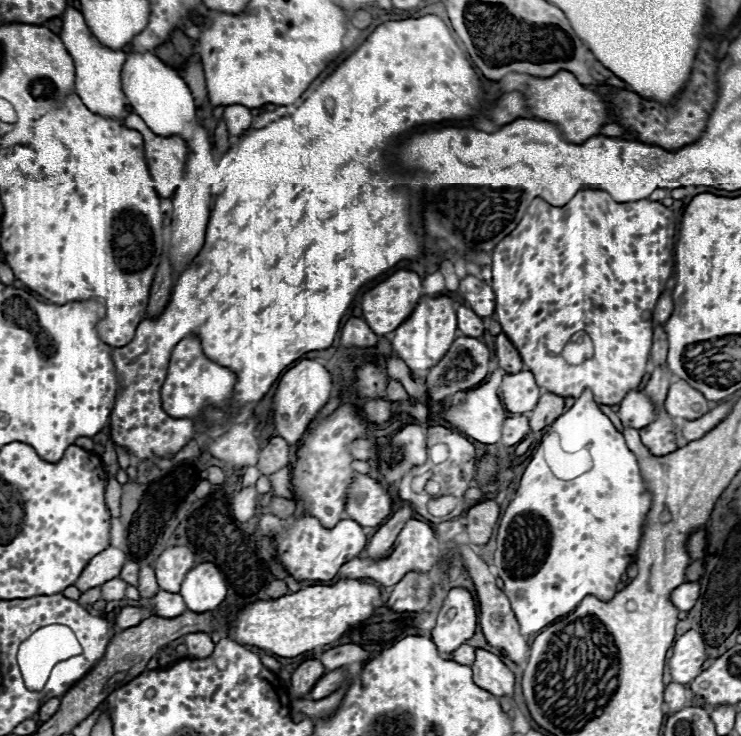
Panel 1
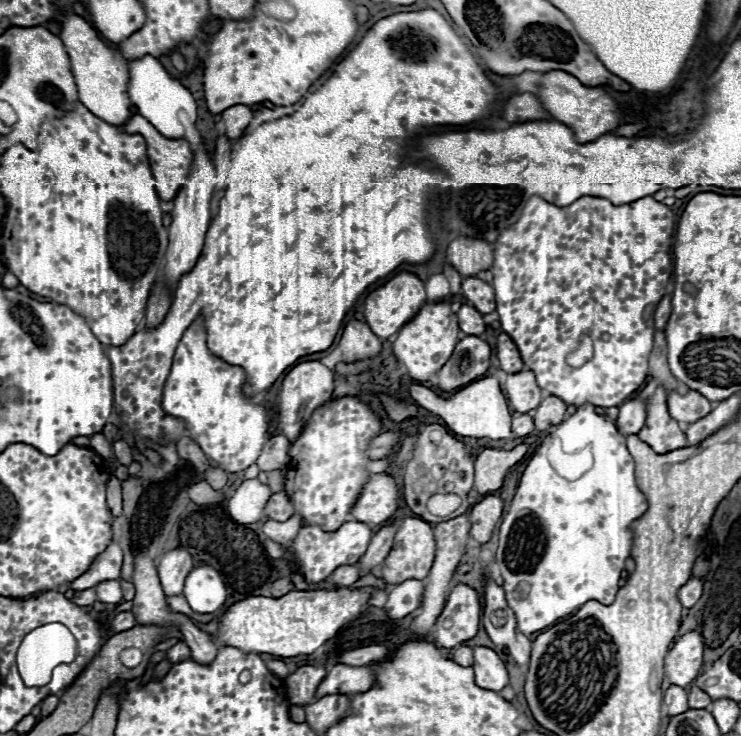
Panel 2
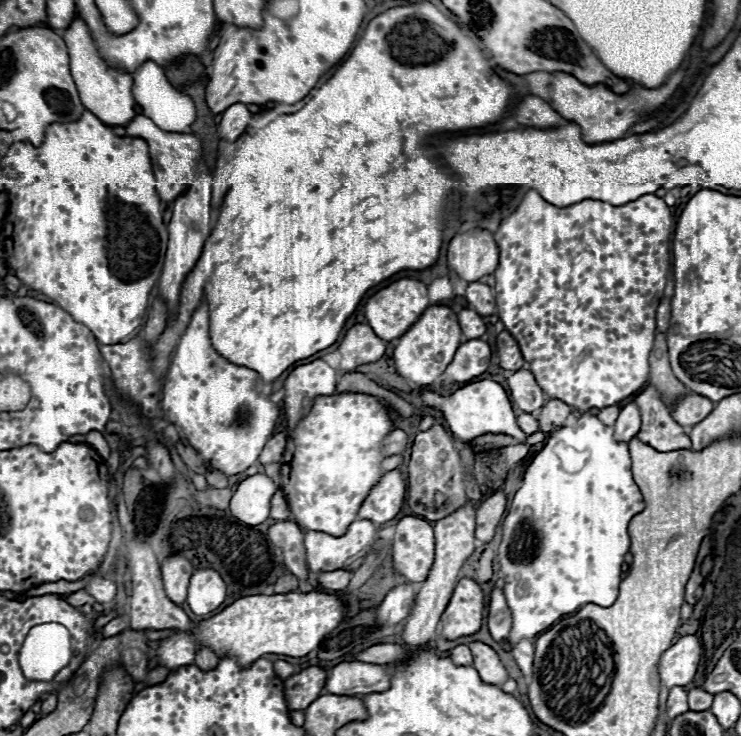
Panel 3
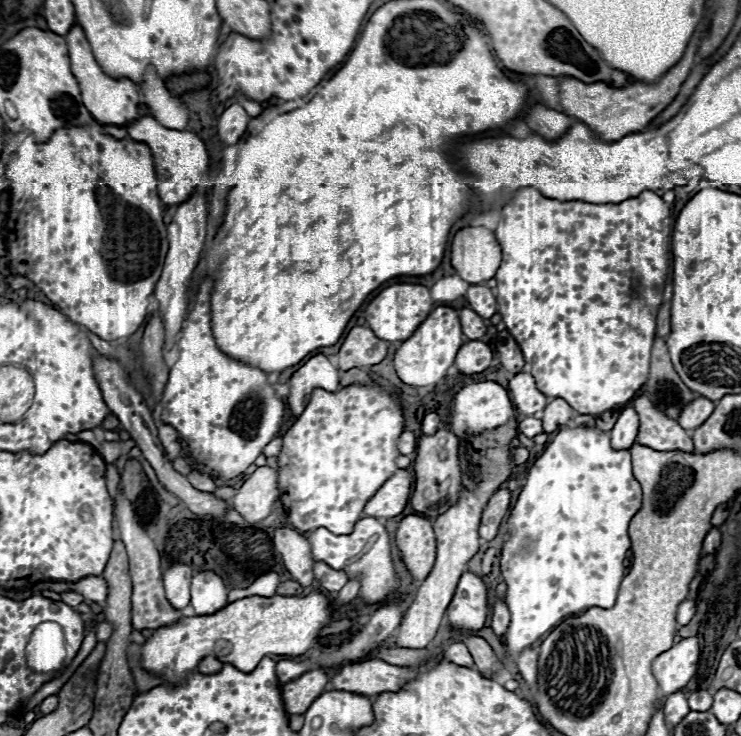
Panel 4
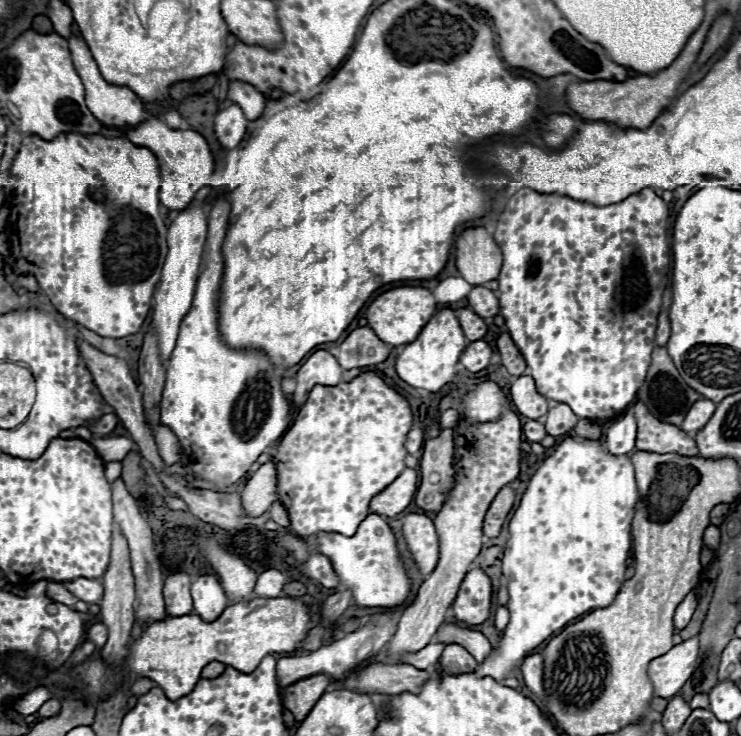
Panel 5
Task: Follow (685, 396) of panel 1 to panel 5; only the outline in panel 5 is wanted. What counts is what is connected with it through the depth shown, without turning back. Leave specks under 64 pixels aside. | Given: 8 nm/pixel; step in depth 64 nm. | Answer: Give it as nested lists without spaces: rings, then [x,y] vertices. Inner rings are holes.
[[[698,400],[694,402],[694,406],[690,406],[690,410],[686,412],[686,418],[682,422],[682,430],[684,432],[698,432],[714,414],[716,404],[710,400]]]

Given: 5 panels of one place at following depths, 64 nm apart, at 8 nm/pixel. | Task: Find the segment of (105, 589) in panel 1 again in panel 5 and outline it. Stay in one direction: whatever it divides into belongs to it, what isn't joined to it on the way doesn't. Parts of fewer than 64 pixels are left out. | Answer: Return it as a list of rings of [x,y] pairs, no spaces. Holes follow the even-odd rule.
[[[78,578],[78,580],[72,580],[72,582],[64,582],[64,586],[74,594],[78,596],[82,602],[98,602],[104,594],[104,586],[100,580],[88,580],[88,578]]]

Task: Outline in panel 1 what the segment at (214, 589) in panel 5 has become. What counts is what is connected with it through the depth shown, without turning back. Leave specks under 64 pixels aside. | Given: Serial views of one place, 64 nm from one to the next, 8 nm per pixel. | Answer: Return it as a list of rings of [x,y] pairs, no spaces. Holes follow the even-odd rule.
[[[212,562],[194,566],[180,588],[180,594],[192,612],[216,610],[226,598],[226,582]]]

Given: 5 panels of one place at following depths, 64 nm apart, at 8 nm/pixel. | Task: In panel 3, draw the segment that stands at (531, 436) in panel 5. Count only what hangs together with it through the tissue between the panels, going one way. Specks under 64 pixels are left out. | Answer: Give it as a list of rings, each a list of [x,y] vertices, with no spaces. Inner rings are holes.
[[[520,414],[516,418],[516,424],[518,428],[524,432],[524,434],[534,434],[538,432],[538,420],[532,416],[532,414]]]

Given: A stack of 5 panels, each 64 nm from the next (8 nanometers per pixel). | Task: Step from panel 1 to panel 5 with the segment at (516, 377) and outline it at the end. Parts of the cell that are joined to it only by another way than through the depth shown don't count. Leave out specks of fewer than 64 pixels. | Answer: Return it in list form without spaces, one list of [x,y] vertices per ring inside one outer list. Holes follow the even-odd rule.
[[[524,374],[512,382],[510,398],[512,398],[512,404],[516,406],[516,410],[530,420],[538,420],[548,410],[548,398],[538,394],[534,380]]]

